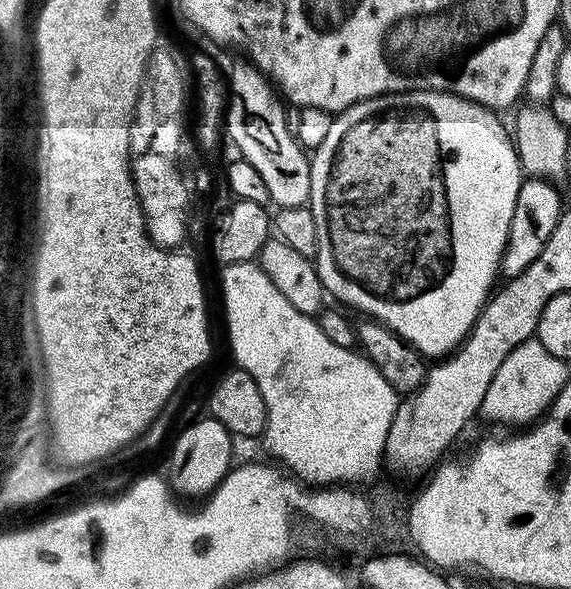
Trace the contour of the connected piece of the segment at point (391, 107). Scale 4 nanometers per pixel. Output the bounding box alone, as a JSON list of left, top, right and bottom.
[310,90,522,360]

